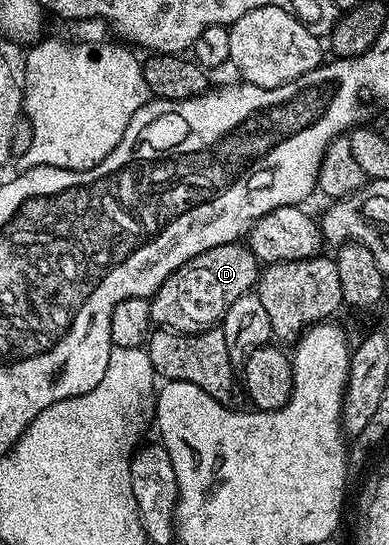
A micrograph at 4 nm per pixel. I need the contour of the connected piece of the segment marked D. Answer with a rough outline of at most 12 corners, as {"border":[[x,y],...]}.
{"border":[[243,242],[186,261],[150,300],[157,328],[223,320],[255,288],[260,260]]}

